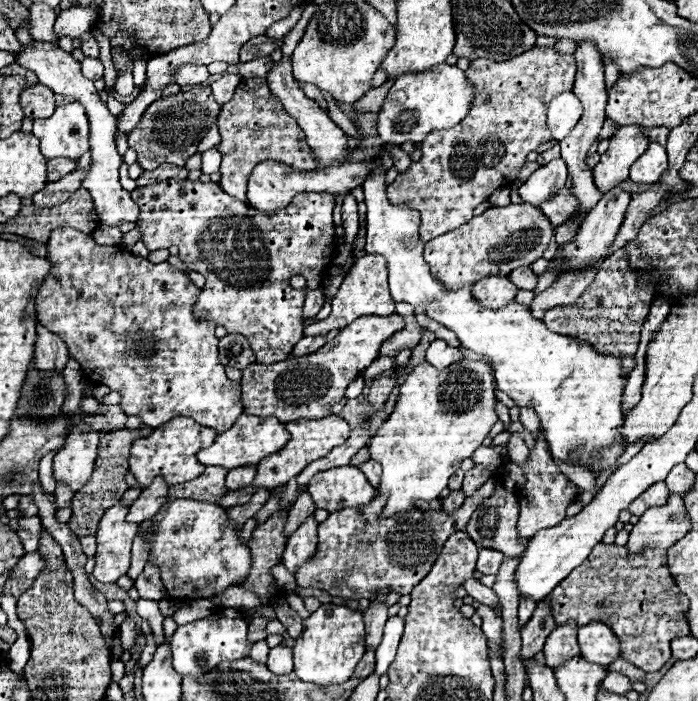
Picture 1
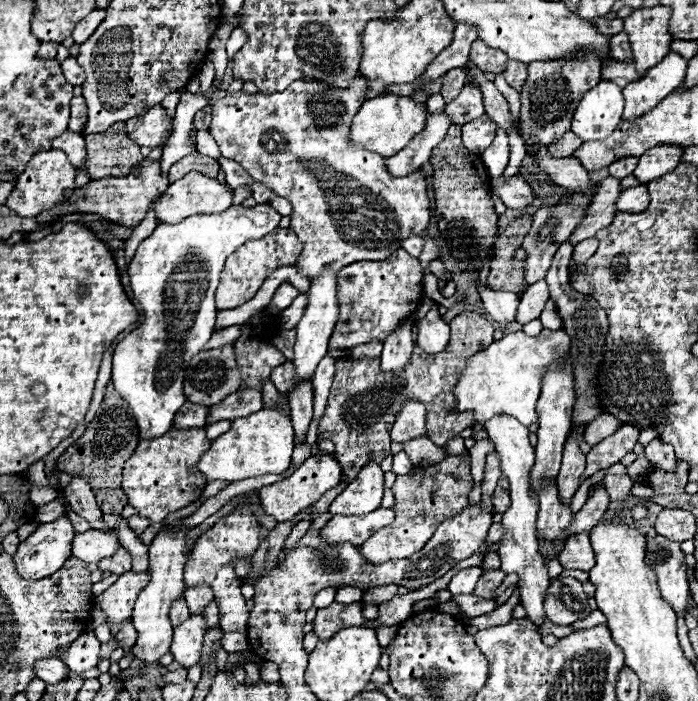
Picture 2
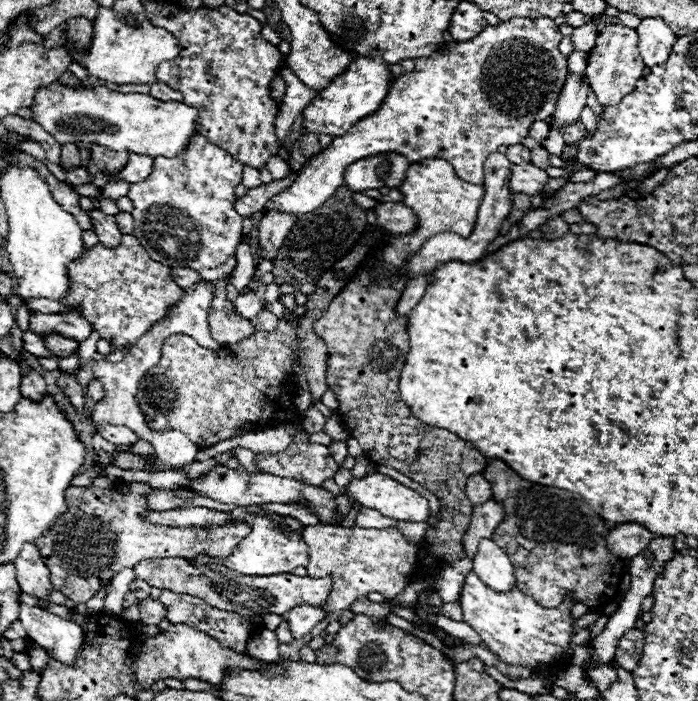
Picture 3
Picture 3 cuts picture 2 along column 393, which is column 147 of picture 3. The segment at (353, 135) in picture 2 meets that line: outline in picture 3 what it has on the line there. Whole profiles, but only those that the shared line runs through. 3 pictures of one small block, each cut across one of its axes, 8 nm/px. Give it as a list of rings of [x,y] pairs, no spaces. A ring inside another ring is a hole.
[[[54,82],[48,88],[40,88],[36,94],[36,104],[32,106],[34,122],[38,122],[46,132],[50,132],[56,142],[94,142],[114,152],[134,152],[134,154],[146,154],[146,156],[164,156],[164,158],[176,158],[184,148],[188,146],[190,138],[196,134],[196,120],[198,114],[192,106],[186,106],[182,102],[162,102],[152,98],[150,94],[120,94],[114,90],[108,90],[106,86],[92,88],[62,88],[58,82]]]

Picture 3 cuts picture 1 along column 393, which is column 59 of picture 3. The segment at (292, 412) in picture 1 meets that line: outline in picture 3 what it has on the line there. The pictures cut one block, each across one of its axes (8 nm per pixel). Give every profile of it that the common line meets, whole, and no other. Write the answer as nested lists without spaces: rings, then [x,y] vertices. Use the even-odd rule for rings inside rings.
[[[70,312],[70,314],[32,314],[28,330],[46,336],[46,334],[60,334],[70,340],[86,340],[92,332],[90,322],[84,316]]]

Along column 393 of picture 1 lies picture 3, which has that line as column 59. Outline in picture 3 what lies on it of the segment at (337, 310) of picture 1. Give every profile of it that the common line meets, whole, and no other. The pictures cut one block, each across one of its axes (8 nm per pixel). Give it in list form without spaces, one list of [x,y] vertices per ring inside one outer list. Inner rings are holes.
[[[124,234],[114,250],[108,250],[102,244],[84,250],[82,258],[70,262],[66,270],[70,288],[64,298],[30,298],[28,306],[42,314],[78,312],[92,324],[94,332],[116,350],[132,348],[158,320],[168,316],[168,310],[184,296],[184,290],[174,282],[170,268],[152,260],[130,234]]]

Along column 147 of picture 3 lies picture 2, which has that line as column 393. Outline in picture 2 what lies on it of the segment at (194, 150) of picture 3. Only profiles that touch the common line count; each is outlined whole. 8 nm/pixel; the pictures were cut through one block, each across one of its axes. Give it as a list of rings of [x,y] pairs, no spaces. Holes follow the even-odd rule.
[[[298,78],[284,92],[244,94],[236,92],[212,104],[210,134],[218,142],[222,156],[238,162],[254,180],[266,184],[278,196],[292,202],[290,228],[302,238],[304,250],[296,266],[312,280],[318,270],[330,266],[338,272],[342,266],[358,260],[384,260],[402,246],[402,240],[420,234],[430,220],[430,200],[426,178],[416,170],[406,178],[388,178],[384,158],[364,146],[350,144],[350,124],[362,106],[368,90],[366,78],[352,78],[348,88],[336,88],[320,80]]]

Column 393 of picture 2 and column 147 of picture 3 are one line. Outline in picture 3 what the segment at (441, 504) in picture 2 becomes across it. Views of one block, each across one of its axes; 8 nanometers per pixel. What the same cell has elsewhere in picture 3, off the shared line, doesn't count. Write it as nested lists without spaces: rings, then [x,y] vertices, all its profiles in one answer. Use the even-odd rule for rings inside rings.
[[[130,484],[132,492],[120,496],[114,490],[100,488],[82,488],[68,486],[64,490],[68,510],[56,518],[48,534],[36,544],[42,556],[42,562],[50,570],[54,590],[62,592],[66,598],[86,604],[100,588],[102,582],[110,580],[124,568],[136,566],[140,560],[150,558],[190,558],[200,552],[226,558],[236,544],[248,536],[250,526],[240,522],[230,522],[216,528],[186,528],[176,530],[170,526],[152,526],[138,518],[140,510],[148,510],[142,494],[150,490],[144,484]]]

